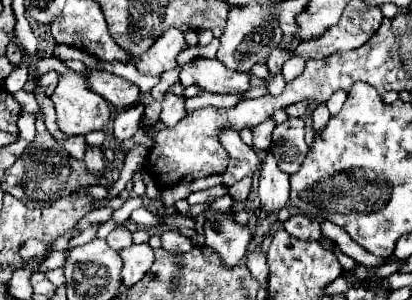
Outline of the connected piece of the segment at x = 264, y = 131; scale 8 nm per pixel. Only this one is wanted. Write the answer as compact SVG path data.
M268 117L266 121L262 121L260 125L256 125L256 127L252 129L252 135L254 135L252 143L254 143L256 149L268 149L268 147L270 147L270 135L272 135L274 127L276 127L274 119Z

